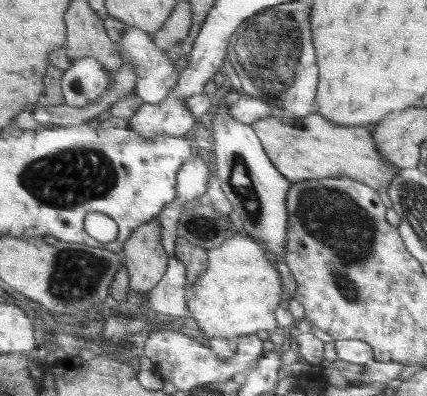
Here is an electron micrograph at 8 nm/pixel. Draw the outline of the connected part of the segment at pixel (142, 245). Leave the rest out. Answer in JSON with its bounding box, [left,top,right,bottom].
[124,215,171,294]

